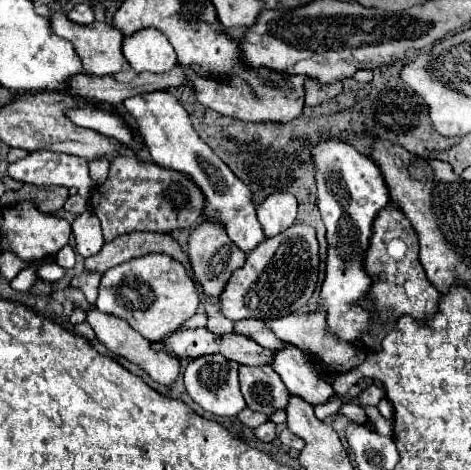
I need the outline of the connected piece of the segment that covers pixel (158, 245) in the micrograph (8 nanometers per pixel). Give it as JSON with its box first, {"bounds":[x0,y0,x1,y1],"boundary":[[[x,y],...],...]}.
{"bounds":[85,233,193,279],"boundary":[[[131,233],[131,235],[121,235],[119,239],[113,239],[111,243],[105,243],[103,249],[85,259],[85,269],[87,271],[99,271],[105,273],[107,269],[123,263],[123,261],[131,261],[133,257],[145,255],[145,253],[167,253],[173,255],[175,261],[179,261],[188,275],[193,279],[191,263],[187,253],[179,247],[177,241],[171,239],[171,235],[163,235],[163,233]]]}

